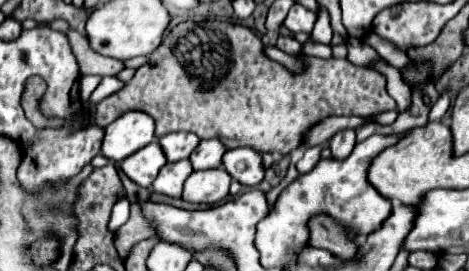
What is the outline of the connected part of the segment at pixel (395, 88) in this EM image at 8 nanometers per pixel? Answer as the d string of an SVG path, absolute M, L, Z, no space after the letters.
M378 62L378 64L374 66L374 70L378 70L382 76L386 76L386 80L388 80L388 94L396 100L398 112L408 110L408 106L410 106L410 96L412 96L412 88L402 82L400 72L398 72L394 66L390 66L388 62Z

